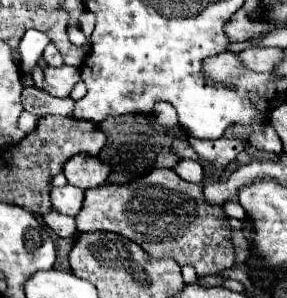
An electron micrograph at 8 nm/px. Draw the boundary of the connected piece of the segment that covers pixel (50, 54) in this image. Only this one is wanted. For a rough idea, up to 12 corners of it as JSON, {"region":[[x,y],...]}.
{"region":[[54,44],[46,46],[44,60],[48,66],[64,66]]}

